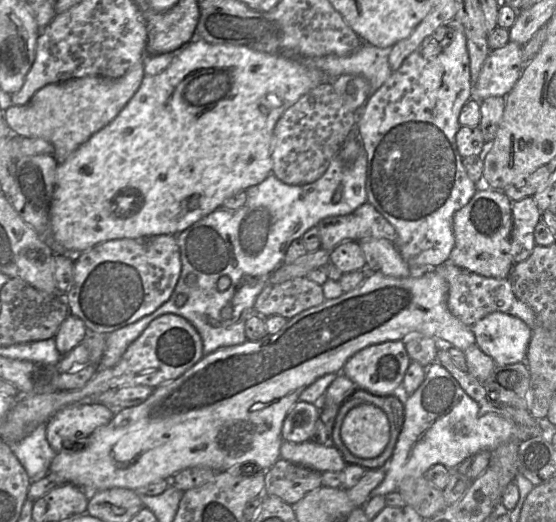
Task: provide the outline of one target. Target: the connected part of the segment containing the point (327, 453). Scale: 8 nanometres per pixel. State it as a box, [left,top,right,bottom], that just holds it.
[280,440,348,472]

